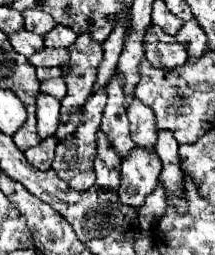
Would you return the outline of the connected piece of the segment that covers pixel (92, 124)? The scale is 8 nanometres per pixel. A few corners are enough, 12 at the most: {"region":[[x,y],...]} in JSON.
{"region":[[106,90],[84,106],[82,122],[60,140],[52,170],[74,190],[96,184],[96,132]]}

